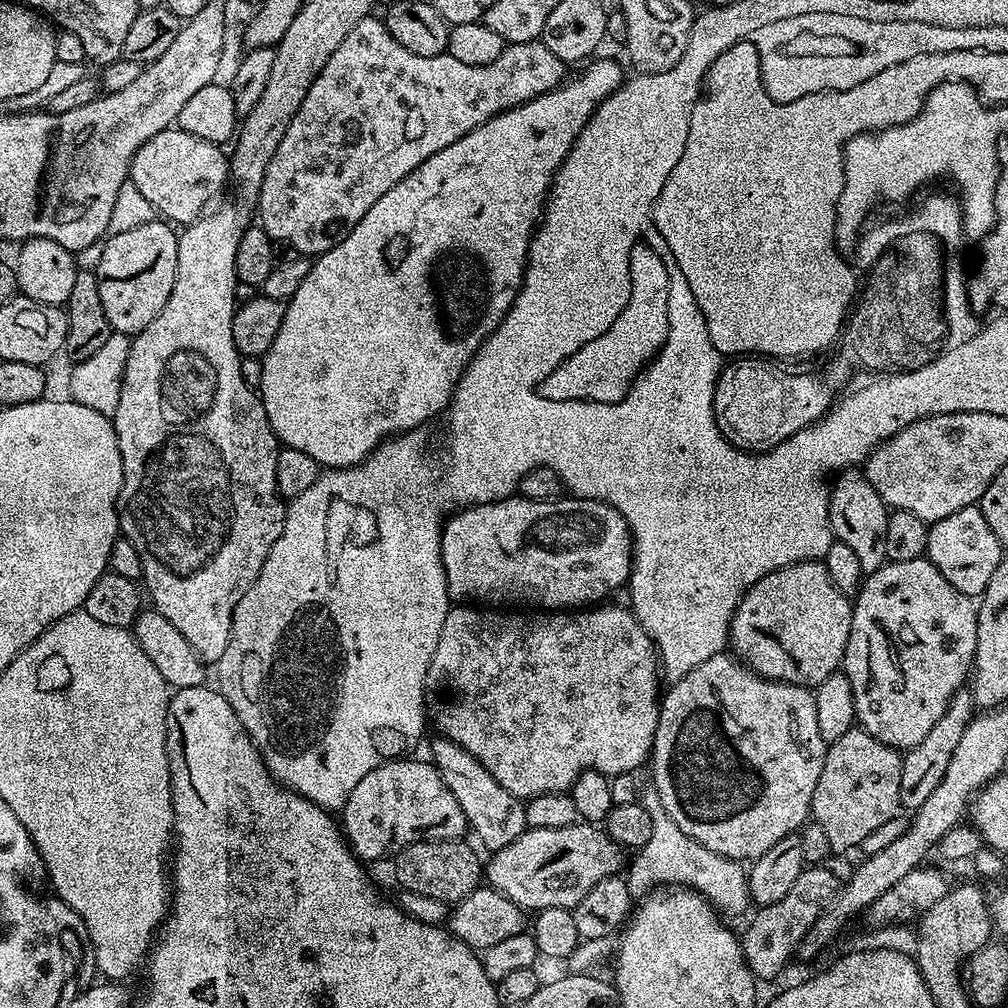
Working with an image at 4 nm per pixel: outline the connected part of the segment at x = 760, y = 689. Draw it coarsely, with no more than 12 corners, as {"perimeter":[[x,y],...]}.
{"perimeter":[[727,651],[663,693],[651,787],[751,862],[809,819],[814,695]]}

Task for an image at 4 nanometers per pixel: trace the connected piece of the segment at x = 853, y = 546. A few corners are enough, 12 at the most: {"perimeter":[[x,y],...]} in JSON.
{"perimeter":[[863,471],[831,481],[828,517],[867,574],[888,560],[890,509]]}

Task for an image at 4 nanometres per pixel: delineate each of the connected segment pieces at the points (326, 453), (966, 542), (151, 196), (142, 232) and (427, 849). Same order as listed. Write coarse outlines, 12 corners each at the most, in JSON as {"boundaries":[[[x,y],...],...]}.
{"boundaries":[[[585,63],[386,190],[258,389],[352,468],[447,409],[626,79]],[[978,506],[928,529],[926,559],[983,597],[1002,546]],[[173,126],[136,151],[128,180],[187,226],[229,183],[219,144]],[[177,229],[109,235],[94,271],[112,330],[158,318],[178,274]],[[463,839],[395,853],[403,891],[455,906],[482,884]]]}

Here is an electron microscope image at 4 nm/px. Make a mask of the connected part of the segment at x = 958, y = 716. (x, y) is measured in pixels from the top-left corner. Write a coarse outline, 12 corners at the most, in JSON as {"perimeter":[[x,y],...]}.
{"perimeter":[[960,688],[902,759],[900,802],[915,810],[942,782],[977,711]]}

